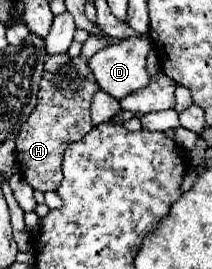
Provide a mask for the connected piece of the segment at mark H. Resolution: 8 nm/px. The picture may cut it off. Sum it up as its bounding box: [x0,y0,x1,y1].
[17,52,99,192]

